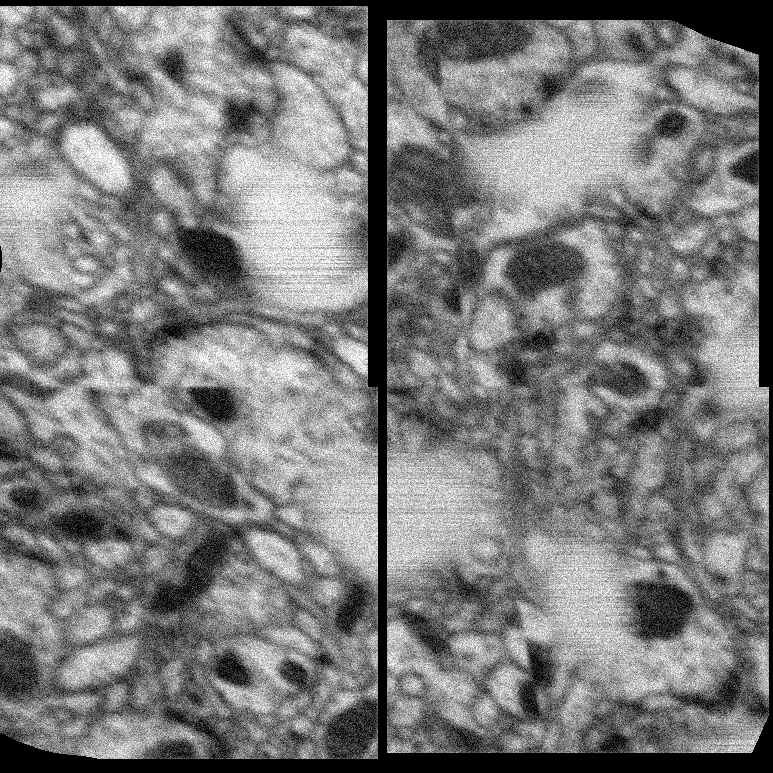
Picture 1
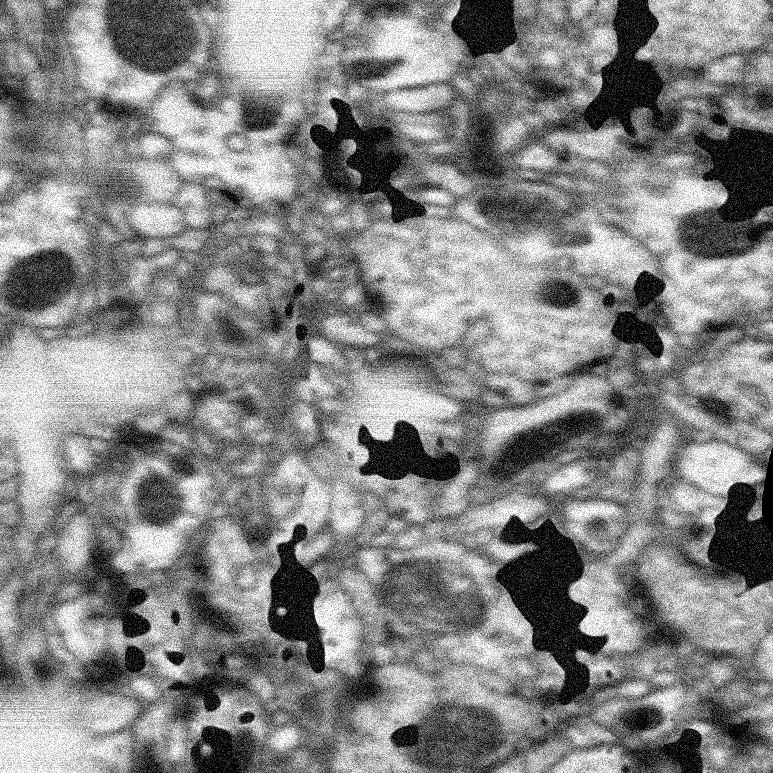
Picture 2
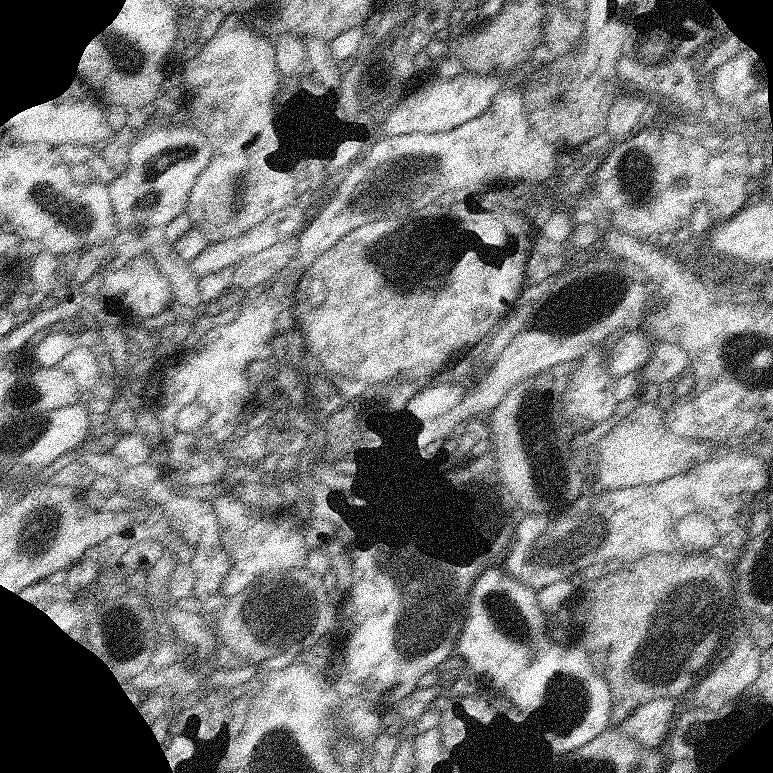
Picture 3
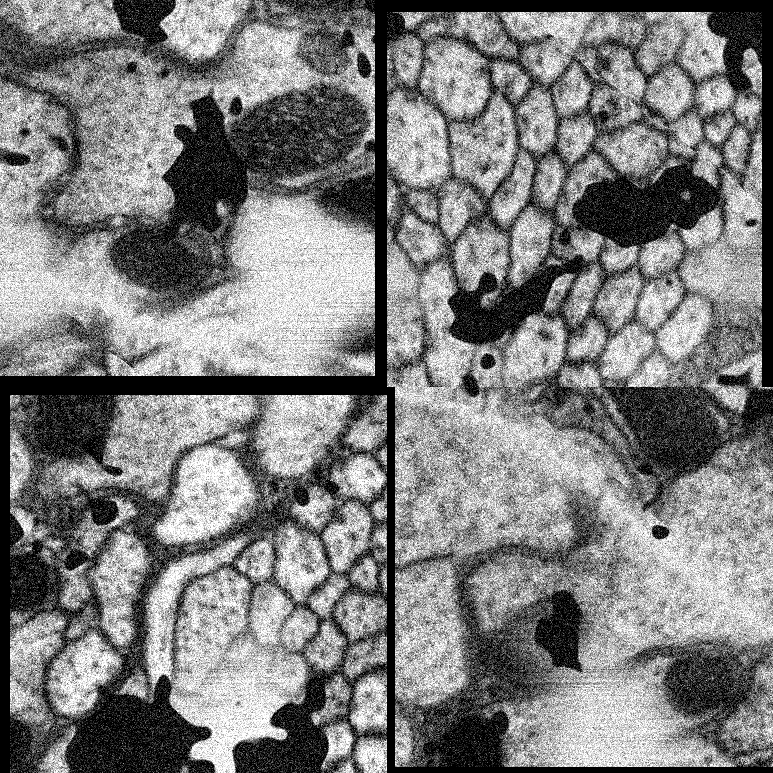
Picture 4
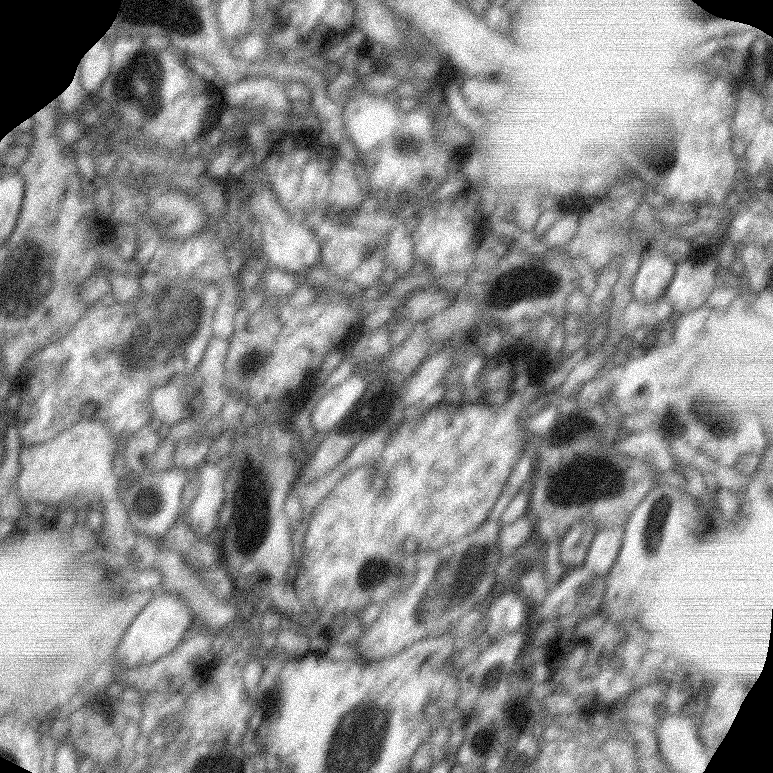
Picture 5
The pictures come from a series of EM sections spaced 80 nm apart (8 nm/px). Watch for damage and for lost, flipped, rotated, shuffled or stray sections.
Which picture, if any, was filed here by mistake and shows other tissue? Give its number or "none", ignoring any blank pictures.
4

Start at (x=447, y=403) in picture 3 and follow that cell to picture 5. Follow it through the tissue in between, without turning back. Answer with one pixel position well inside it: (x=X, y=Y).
(x=331, y=409)

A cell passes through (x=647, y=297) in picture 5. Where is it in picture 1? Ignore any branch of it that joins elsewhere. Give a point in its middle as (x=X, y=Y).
(x=531, y=622)

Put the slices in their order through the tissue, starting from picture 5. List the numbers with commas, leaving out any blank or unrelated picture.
5, 2, 1, 3

